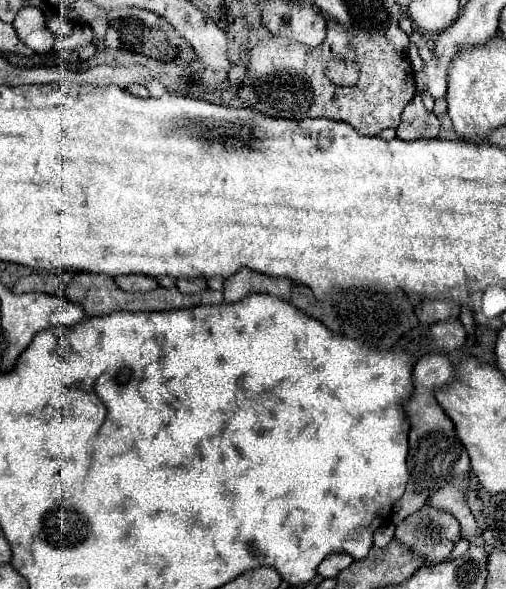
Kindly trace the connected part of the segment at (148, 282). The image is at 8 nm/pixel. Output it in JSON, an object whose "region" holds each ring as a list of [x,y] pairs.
{"region":[[[129,275],[129,277],[115,277],[115,283],[123,291],[149,291],[157,287],[157,281],[153,277],[143,277],[143,275]]]}

